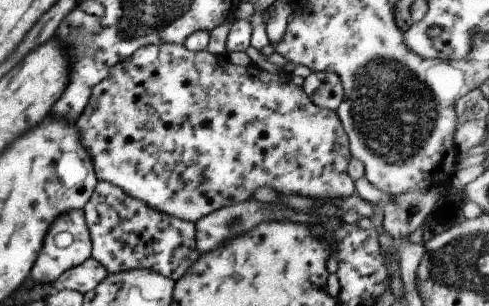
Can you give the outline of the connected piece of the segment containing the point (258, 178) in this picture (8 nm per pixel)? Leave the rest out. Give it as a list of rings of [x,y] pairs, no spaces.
[[[170,43],[142,47],[136,50],[130,58],[126,58],[124,62],[114,65],[110,69],[110,74],[93,86],[88,104],[75,122],[80,130],[82,146],[88,150],[88,154],[92,158],[96,178],[99,181],[119,186],[132,198],[145,202],[150,208],[154,208],[162,214],[193,223],[220,208],[249,201],[253,198],[254,190],[264,188],[264,186],[269,186],[284,196],[298,194],[298,196],[306,196],[312,200],[336,200],[336,198],[346,200],[346,198],[350,198],[356,191],[354,181],[347,171],[352,156],[348,135],[338,118],[337,111],[316,106],[304,92],[303,87],[294,84],[289,75],[281,72],[270,73],[264,70],[260,72],[254,66],[252,66],[252,70],[254,72],[250,72],[247,67],[232,63],[227,52],[221,55],[215,55],[208,51],[192,52],[184,45]]]

